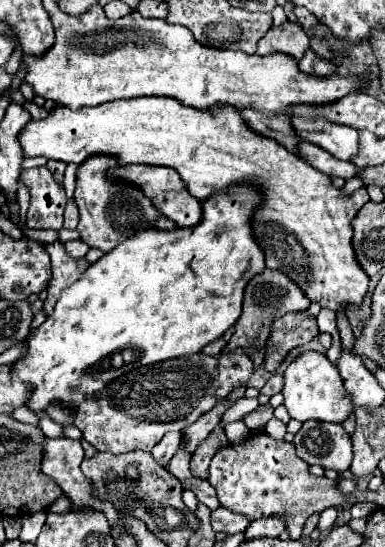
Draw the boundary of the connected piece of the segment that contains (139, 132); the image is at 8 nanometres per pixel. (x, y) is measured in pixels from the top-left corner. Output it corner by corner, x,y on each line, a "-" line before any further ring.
173,97
119,99
97,107
81,107
79,111
57,105
49,113
49,117
41,121
29,121
19,137
19,143
23,147
25,157
43,155
47,159
77,165
83,163
89,155
97,153
117,155
119,165
165,165
177,169
177,173
187,183
189,193
201,201
223,191
225,187
231,187
233,183
253,185
261,193
261,203
255,207
251,227
257,245
265,253
265,267
273,267
285,273
293,283
299,285
299,289
309,301
317,301
323,309
339,311
343,307
359,307
363,303
363,297
367,295
369,277
361,269
351,245
351,221
355,219
357,211
369,201
365,187
357,189
351,197
345,195
341,189
335,189
329,177
323,177
323,173
311,169
311,165
307,165
305,161
299,161
299,157
283,149
277,141
249,129
231,105
213,105
207,109
197,109
183,105

